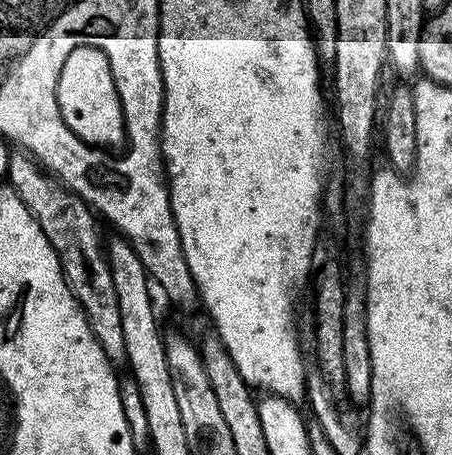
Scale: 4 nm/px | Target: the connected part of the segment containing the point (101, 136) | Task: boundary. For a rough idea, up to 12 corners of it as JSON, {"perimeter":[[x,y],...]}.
{"perimeter":[[76,45],[57,79],[72,139],[125,151],[128,112],[113,60]]}

